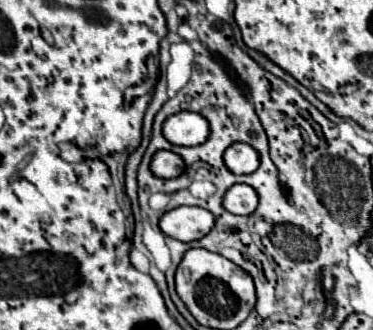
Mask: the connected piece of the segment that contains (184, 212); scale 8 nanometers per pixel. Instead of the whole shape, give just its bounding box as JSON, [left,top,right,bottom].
[159,207,215,241]

